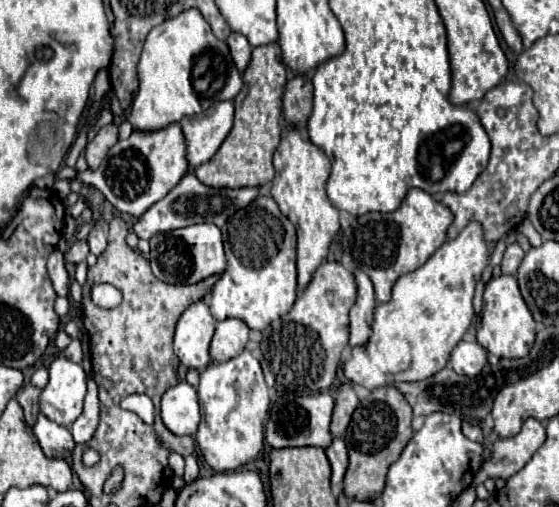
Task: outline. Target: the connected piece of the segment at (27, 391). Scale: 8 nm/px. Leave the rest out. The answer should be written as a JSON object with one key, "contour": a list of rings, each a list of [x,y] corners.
{"contour":[[[24,385],[16,393],[16,399],[18,399],[18,403],[24,409],[28,425],[34,425],[34,421],[36,421],[36,415],[38,415],[38,397],[40,397],[40,389],[34,387],[34,385]]]}

